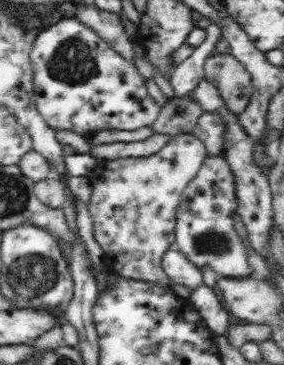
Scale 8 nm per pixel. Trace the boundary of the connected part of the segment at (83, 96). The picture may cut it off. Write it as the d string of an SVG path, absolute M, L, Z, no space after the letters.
M69 17L53 24L54 26L49 26L48 30L38 34L29 55L29 61L33 66L32 88L35 90L36 108L52 130L56 132L58 129L66 129L83 136L86 131L92 133L108 129L133 131L151 127L162 106L150 97L145 79L138 73L135 65L124 60L94 32L94 29L78 19Z

